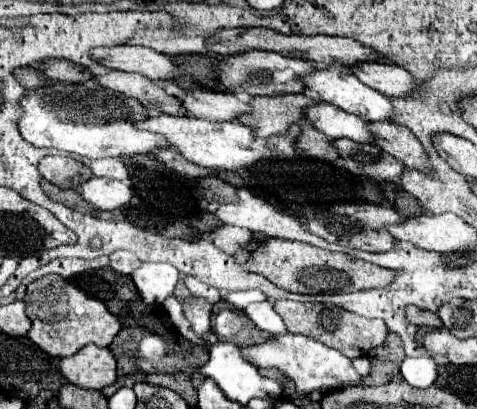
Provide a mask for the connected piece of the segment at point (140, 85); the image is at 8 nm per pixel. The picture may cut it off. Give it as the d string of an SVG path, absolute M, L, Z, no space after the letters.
M109 71L105 75L95 75L95 81L99 81L103 87L121 91L127 97L135 97L141 101L147 109L167 113L167 115L185 115L187 109L183 103L169 95L159 83L137 75L137 73L125 73L125 71Z

